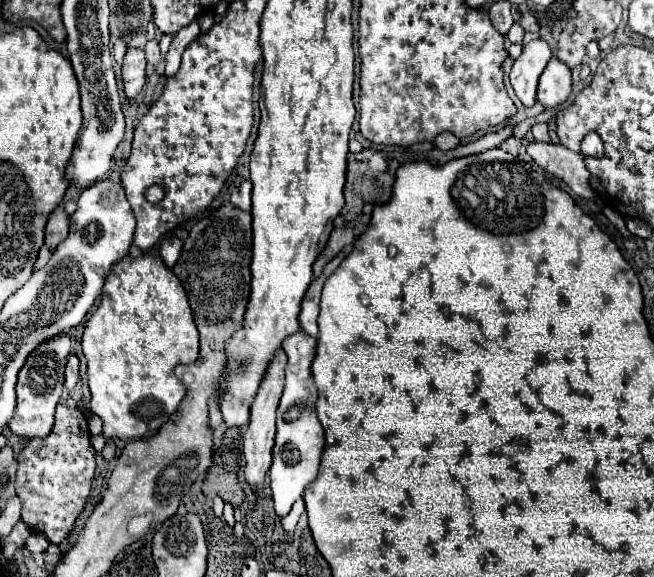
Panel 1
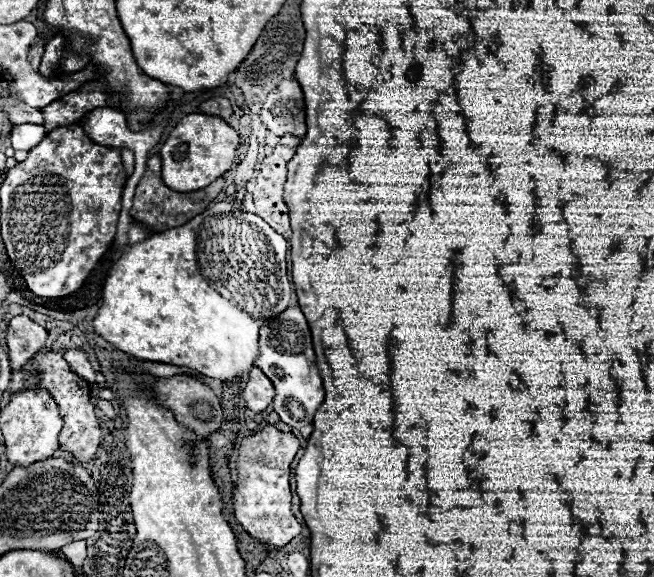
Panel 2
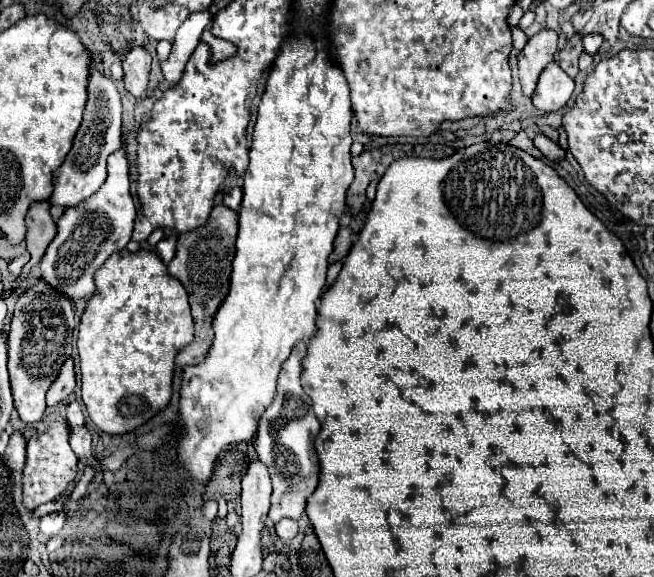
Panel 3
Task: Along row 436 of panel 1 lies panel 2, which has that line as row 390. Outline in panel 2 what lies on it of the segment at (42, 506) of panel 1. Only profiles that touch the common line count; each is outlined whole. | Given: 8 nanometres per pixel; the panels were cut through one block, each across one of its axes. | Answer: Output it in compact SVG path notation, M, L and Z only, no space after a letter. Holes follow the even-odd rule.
M52 350L38 352L30 362L30 370L36 372L36 376L38 376L36 386L42 390L48 390L48 394L52 394L52 398L56 400L56 404L60 408L60 416L64 420L64 426L58 434L60 448L70 452L82 464L90 462L100 446L100 422L96 418L94 404L90 400L88 382L70 370L70 366L66 364L66 360L60 352L52 352Z

